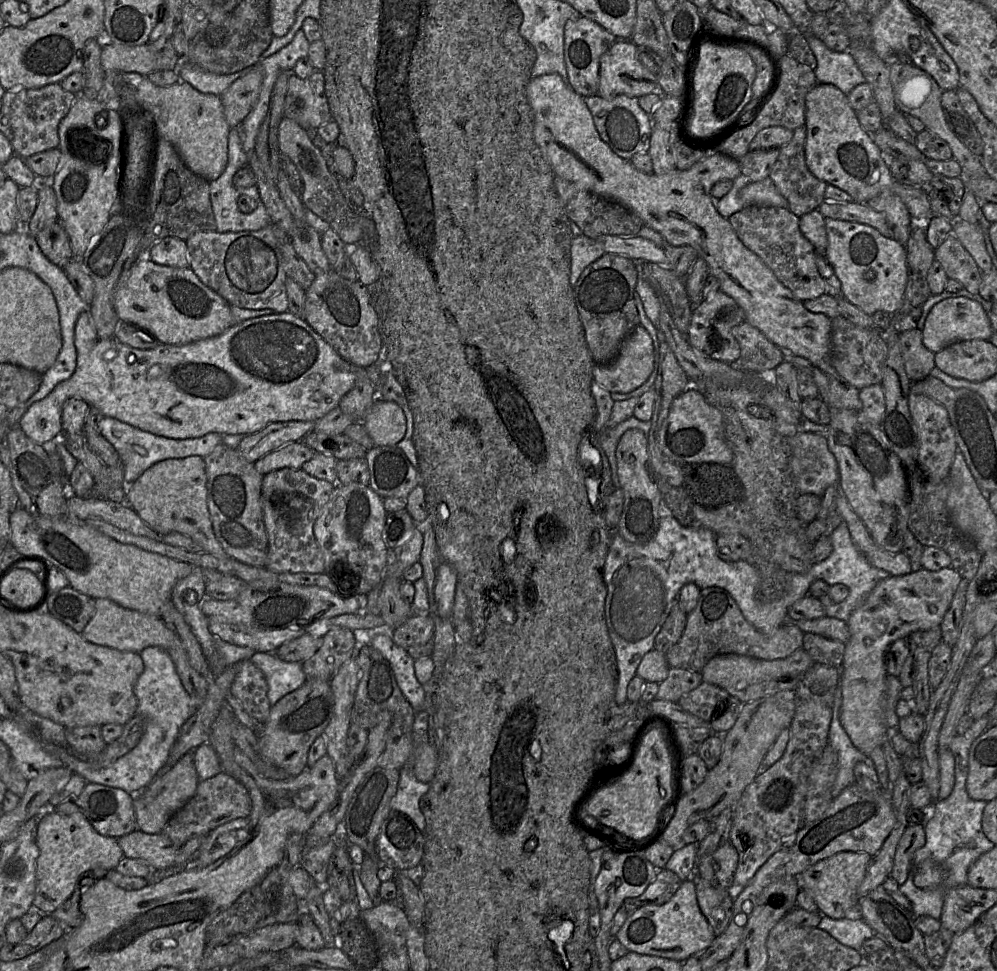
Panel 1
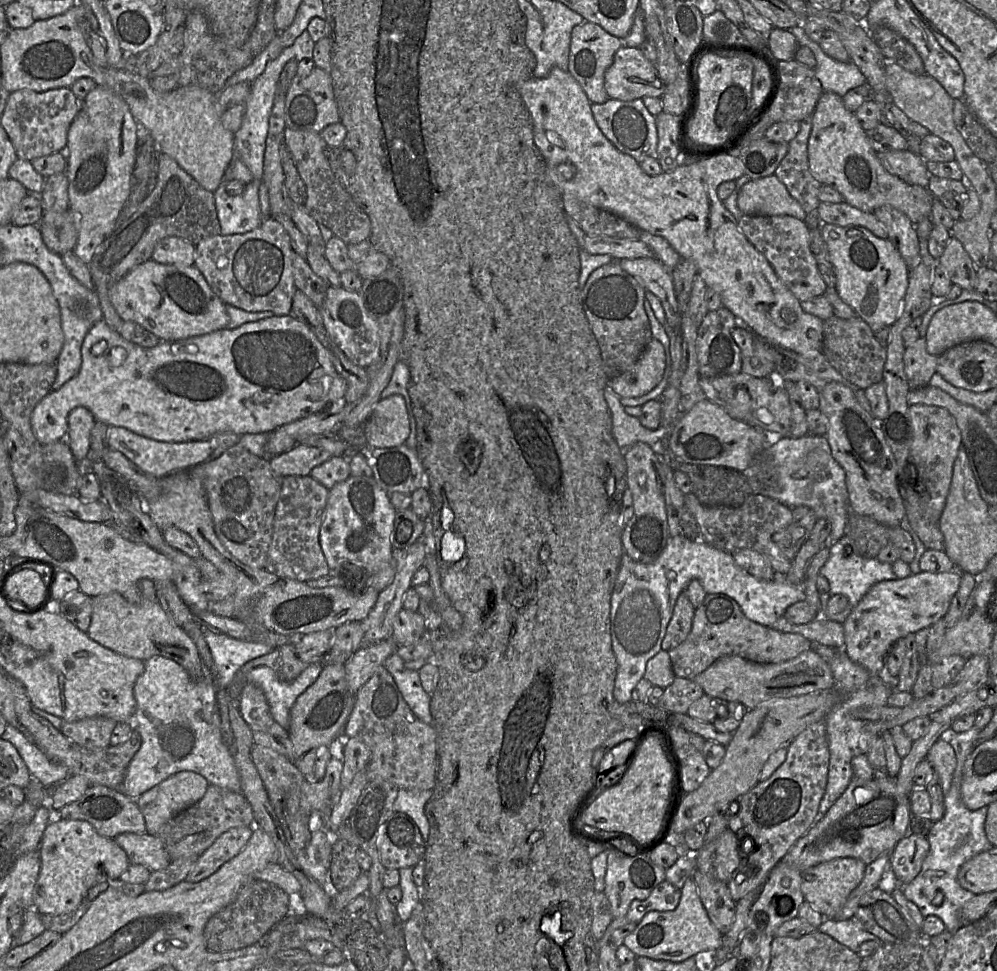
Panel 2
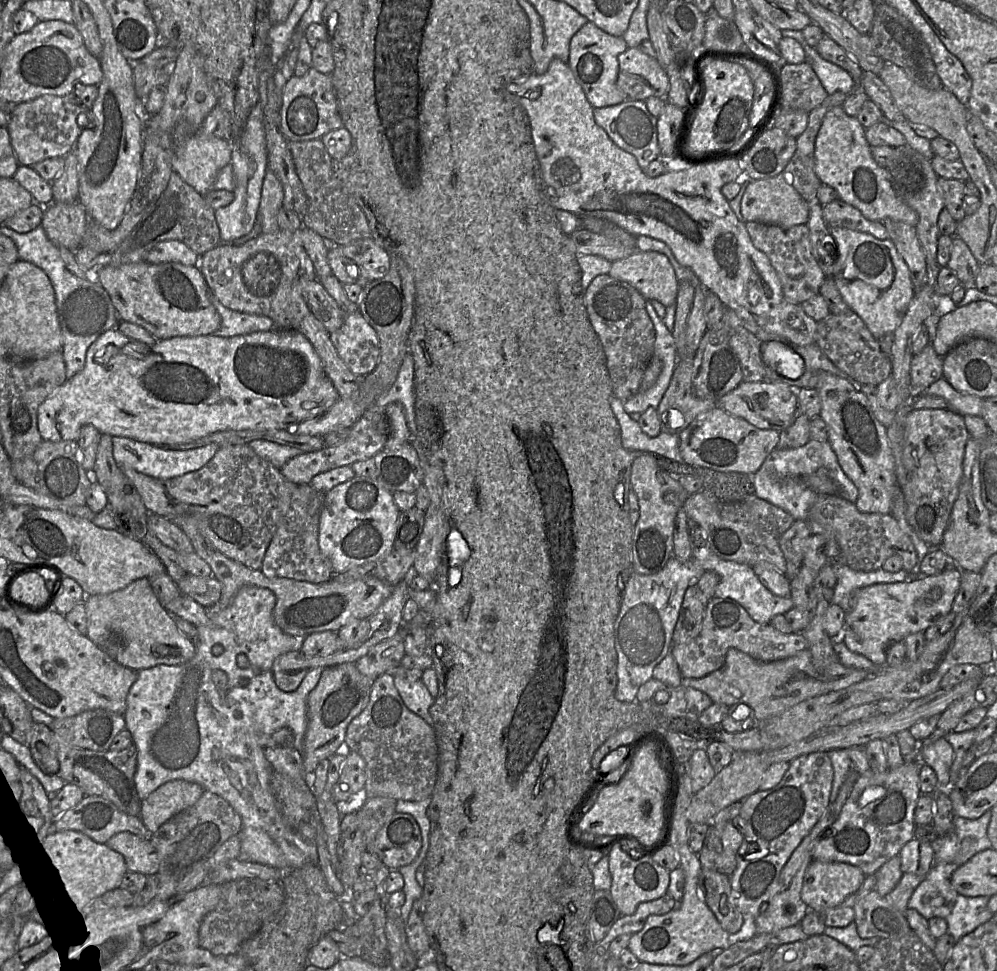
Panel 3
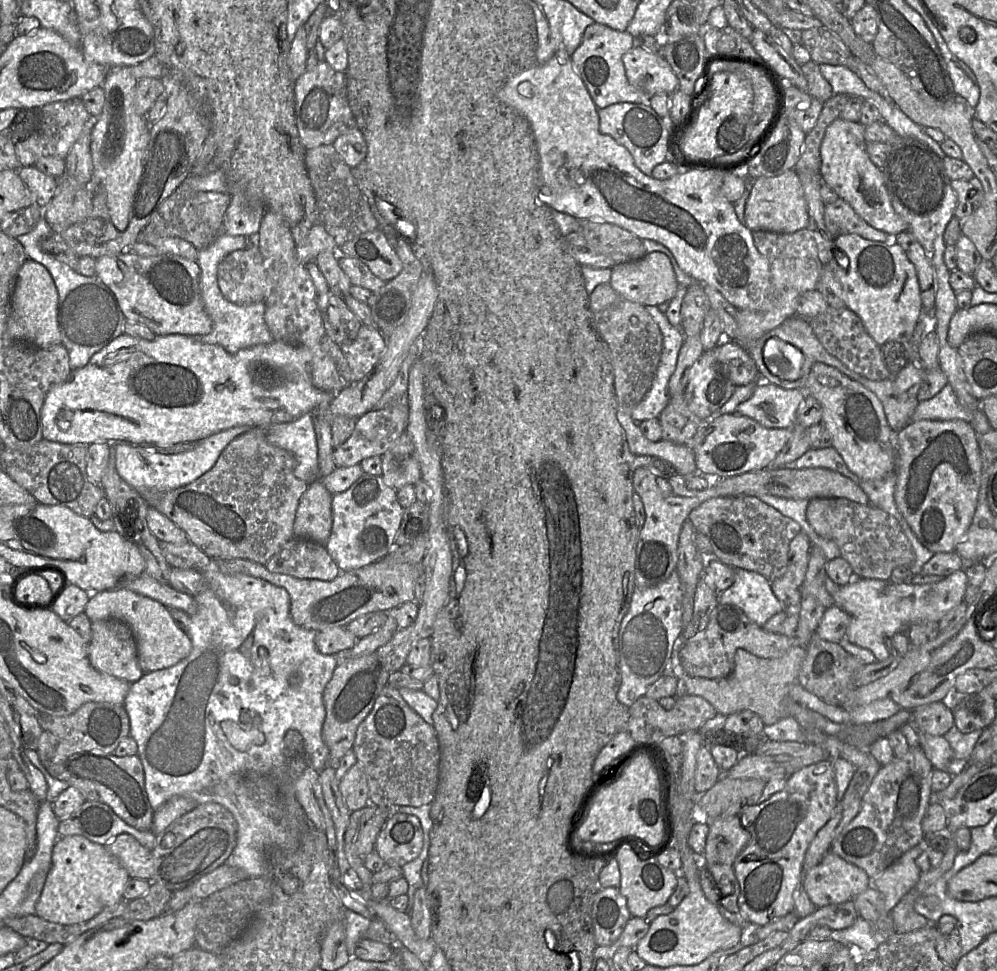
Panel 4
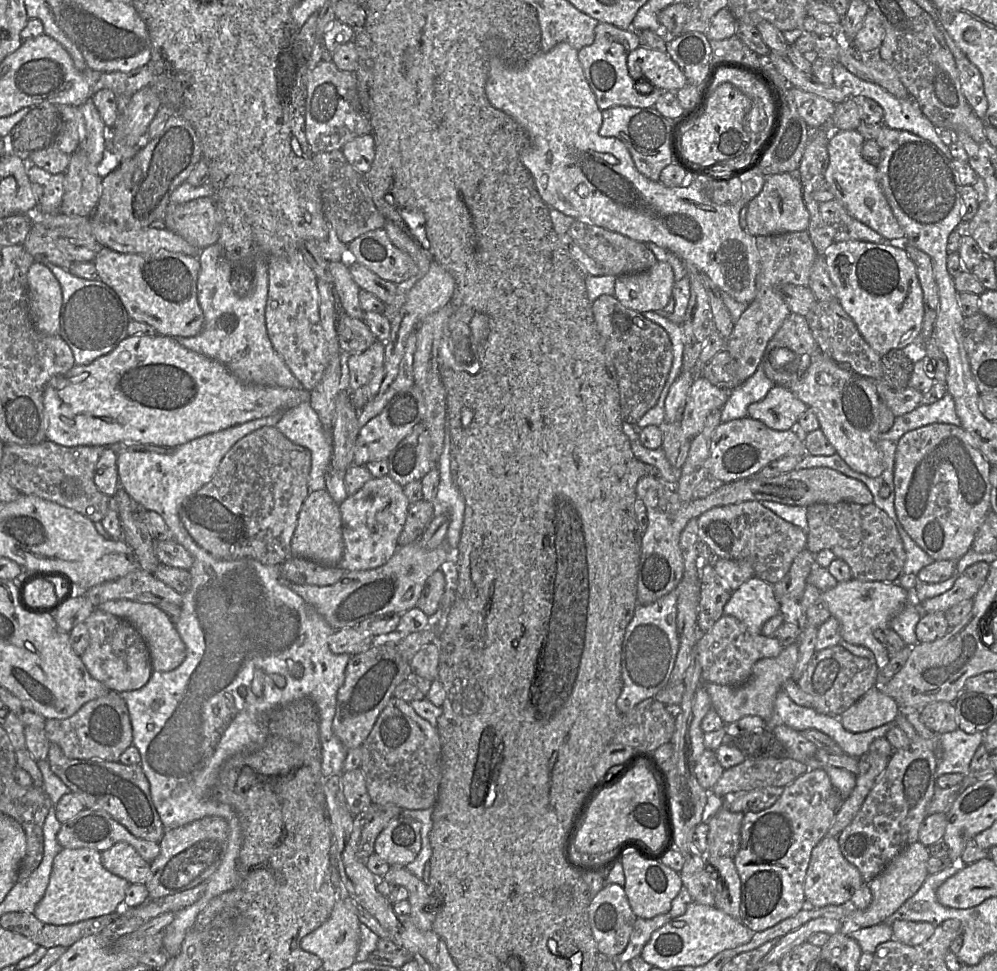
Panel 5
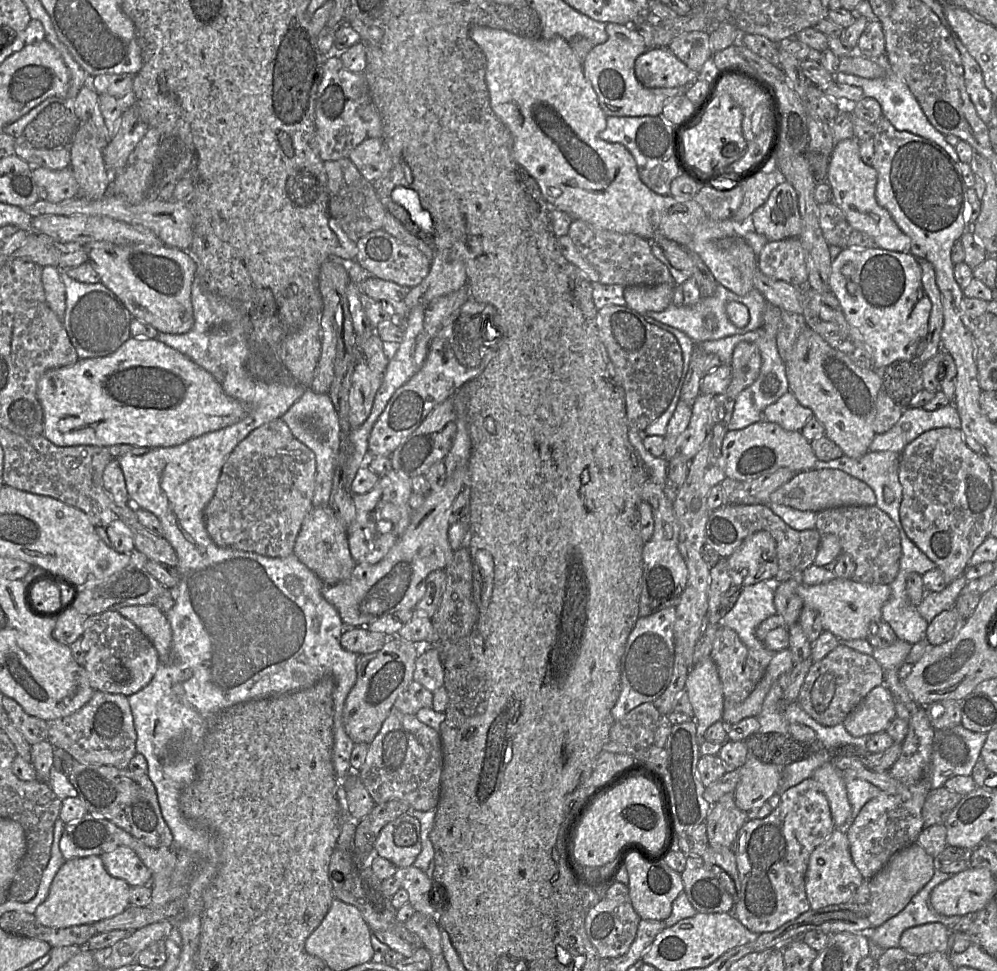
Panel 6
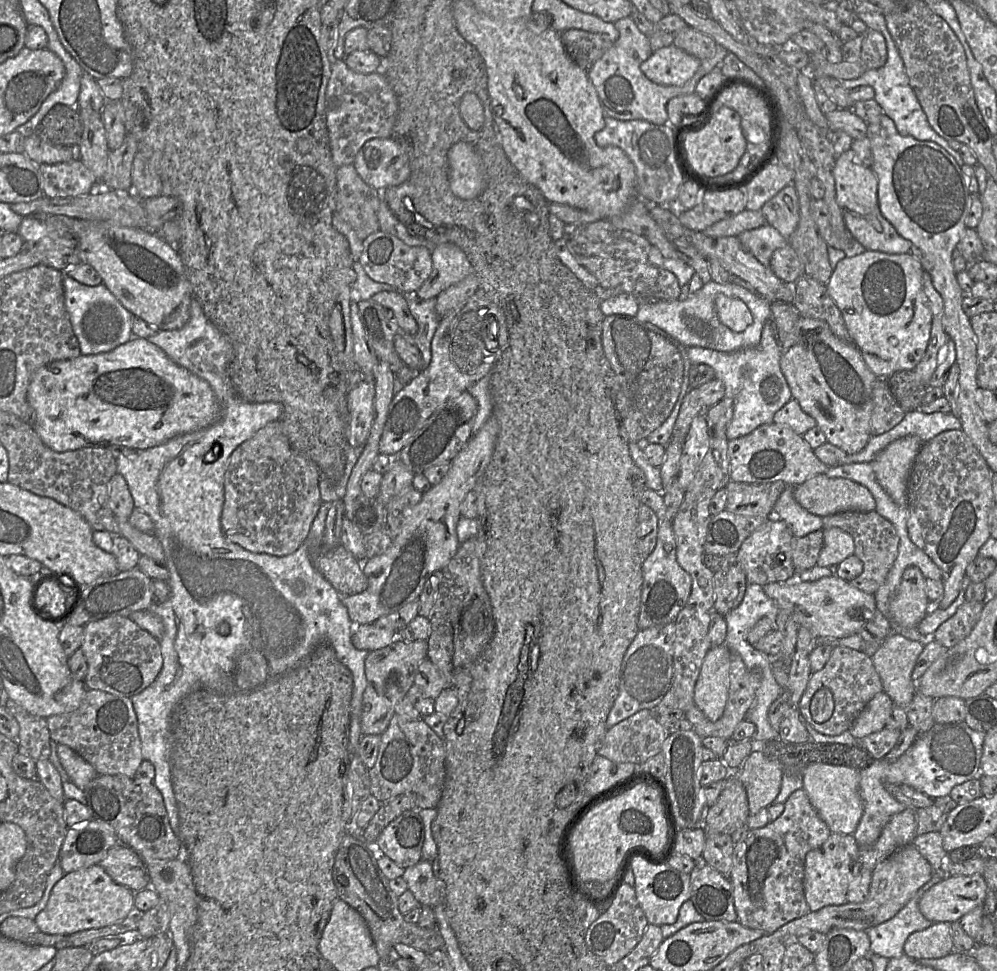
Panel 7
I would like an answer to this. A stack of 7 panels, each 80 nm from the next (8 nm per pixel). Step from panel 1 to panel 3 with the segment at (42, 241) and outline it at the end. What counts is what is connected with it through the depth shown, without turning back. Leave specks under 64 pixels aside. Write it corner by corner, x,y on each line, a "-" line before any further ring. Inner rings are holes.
78,201
51,202
44,206
41,224
47,237
58,247
75,251
87,225
87,211

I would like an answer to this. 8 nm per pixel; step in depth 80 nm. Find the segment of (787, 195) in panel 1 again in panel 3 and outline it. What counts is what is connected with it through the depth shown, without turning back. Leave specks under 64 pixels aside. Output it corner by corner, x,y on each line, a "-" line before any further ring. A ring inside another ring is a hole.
836,92
809,113
805,131
796,138
796,151
783,171
786,181
791,184
807,202
817,199
821,181
814,171
815,139
826,113
833,107
842,107
846,93

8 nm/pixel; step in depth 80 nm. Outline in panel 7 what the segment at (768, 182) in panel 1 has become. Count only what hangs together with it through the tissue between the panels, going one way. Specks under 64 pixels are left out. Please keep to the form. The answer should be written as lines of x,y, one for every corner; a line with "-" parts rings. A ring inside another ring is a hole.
785,186
760,210
767,224
776,228
783,237
789,239
800,220
799,198
795,187

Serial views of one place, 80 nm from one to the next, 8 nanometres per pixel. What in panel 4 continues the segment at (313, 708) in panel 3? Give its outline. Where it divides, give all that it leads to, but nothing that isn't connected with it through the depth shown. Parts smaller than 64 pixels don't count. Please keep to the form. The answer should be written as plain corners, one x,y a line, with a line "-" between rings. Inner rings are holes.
375,653
345,660
335,668
323,692
326,714
322,738
329,748
328,765
332,768
336,769
340,758
352,750
357,728
388,684
389,675
390,672
383,668

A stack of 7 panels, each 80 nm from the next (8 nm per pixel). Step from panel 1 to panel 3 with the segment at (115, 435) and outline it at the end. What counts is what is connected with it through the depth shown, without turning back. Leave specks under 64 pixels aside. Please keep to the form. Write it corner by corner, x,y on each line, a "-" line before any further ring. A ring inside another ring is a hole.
112,437
114,460
120,468
132,468
158,479
170,479
196,471
206,465
217,453
219,446
210,443
202,447
180,450
170,446
155,446
126,437

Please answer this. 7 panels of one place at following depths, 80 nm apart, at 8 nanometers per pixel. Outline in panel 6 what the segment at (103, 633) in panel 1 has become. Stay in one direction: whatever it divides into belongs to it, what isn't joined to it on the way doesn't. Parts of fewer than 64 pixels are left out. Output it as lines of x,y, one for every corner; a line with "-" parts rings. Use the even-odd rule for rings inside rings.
155,605
124,606
118,613
133,622
158,652
159,664
174,662
172,633
166,613

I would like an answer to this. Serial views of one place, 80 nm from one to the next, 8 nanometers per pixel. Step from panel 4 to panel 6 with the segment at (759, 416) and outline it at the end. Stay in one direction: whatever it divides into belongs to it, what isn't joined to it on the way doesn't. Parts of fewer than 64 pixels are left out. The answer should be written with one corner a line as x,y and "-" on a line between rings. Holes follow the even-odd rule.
790,391
763,411
763,420
790,432
801,432
813,417
813,412
802,406

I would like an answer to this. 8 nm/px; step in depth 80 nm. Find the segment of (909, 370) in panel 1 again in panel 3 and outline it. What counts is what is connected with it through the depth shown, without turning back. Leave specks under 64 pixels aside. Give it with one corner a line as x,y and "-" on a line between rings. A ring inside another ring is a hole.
931,344
927,345
911,361
911,397
923,394
937,380
943,378
943,357
939,356

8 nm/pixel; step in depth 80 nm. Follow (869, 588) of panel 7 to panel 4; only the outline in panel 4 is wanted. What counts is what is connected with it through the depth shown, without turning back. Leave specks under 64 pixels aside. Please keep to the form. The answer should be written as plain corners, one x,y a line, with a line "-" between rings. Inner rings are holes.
814,498
807,506
806,517
819,536
837,545
841,557
861,578
890,580
895,567
910,567
915,560
914,551
899,522
874,505
863,505
847,498

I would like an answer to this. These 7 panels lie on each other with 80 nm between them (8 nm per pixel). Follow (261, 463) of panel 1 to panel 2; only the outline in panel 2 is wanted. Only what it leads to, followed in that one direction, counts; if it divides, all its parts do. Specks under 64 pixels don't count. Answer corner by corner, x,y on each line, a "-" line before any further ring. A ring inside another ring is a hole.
297,444
281,454
269,457
273,472
280,478
285,476
308,476
311,470
330,459
328,451

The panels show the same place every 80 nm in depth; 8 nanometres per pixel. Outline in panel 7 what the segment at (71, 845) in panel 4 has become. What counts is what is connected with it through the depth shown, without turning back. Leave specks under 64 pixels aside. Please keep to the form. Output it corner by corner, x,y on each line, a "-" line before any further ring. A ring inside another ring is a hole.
95,864
65,873
52,888
46,906
34,921
47,934
71,935
109,926
122,921
134,909
134,894
127,887
114,882
99,864

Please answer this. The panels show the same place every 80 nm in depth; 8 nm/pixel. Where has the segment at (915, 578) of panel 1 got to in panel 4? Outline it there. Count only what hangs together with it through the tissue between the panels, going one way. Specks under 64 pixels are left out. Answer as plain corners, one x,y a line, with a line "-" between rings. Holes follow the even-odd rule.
960,569
939,582
926,584
861,578
840,586
832,598
834,604
849,618
845,638
854,645
870,650
876,662
881,662
890,656
886,638
891,638
898,632
907,634
915,623
938,622
947,612
963,602
966,587
967,576
965,570

